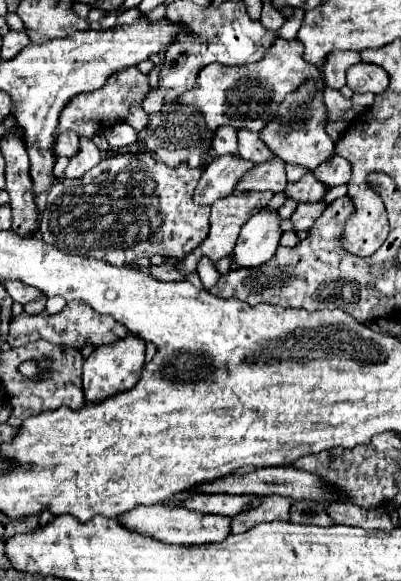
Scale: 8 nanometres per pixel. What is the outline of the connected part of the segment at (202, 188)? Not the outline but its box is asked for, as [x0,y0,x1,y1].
[194,155,256,205]

